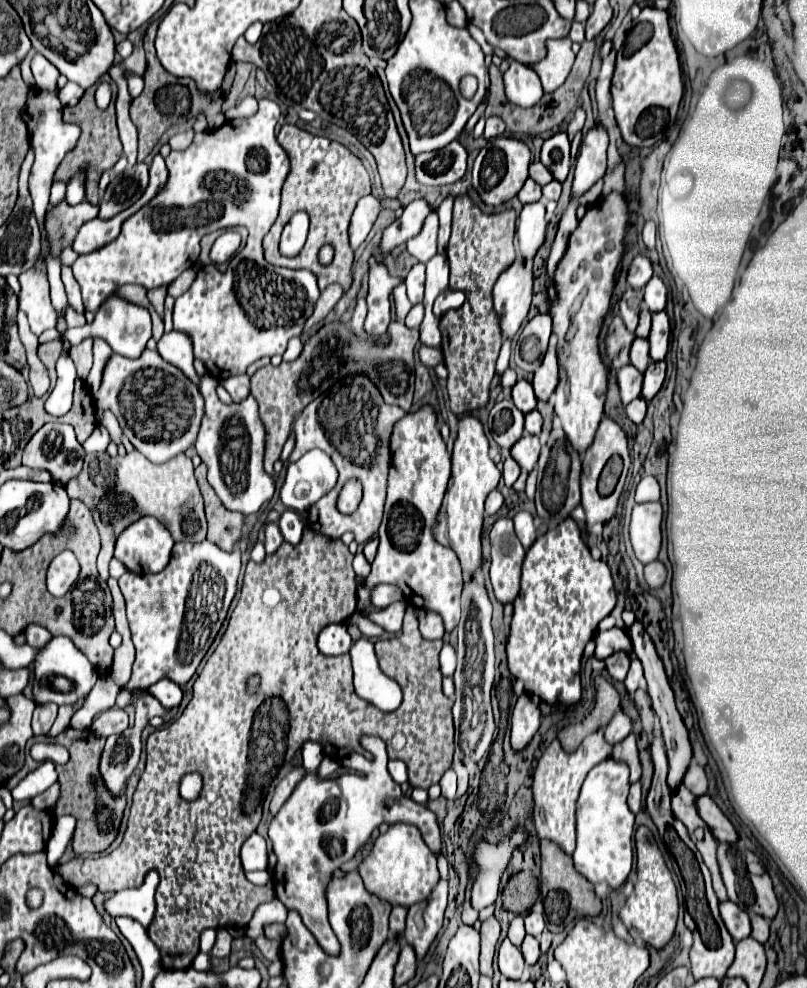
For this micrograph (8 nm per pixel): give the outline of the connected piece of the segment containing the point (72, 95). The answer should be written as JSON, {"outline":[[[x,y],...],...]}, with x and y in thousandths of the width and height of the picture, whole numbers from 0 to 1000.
{"outline":[[[84,83],[79,89],[72,91],[72,99],[74,99],[77,107],[92,107],[102,95],[104,95],[104,89],[97,87],[94,83]]]}

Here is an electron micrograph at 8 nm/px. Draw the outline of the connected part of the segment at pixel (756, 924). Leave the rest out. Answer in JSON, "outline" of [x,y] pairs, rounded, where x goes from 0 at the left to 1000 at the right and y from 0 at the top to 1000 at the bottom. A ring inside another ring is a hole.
{"outline":[[[929,927],[932,931],[932,949],[939,951],[942,955],[949,955],[952,951],[952,931],[947,931],[944,927]]]}

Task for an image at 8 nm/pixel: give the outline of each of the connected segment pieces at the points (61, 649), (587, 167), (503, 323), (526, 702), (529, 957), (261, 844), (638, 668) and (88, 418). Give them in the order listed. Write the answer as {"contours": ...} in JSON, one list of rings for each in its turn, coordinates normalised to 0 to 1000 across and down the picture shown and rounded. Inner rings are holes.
{"contours":[[[[67,644],[62,650],[57,650],[52,656],[47,656],[47,662],[42,666],[42,678],[40,678],[40,704],[42,704],[42,711],[45,713],[57,713],[57,711],[67,711],[72,715],[77,713],[92,713],[99,704],[109,704],[109,700],[114,698],[114,694],[119,692],[119,682],[116,682],[116,676],[114,672],[109,670],[109,666],[89,652],[87,646],[82,644]],[[62,684],[79,684],[84,686],[87,690],[92,690],[92,696],[84,698],[84,700],[72,700],[72,698],[64,698],[62,692],[52,692],[55,688],[59,688]]],[[[739,123],[736,130],[731,130],[729,136],[724,138],[714,160],[714,178],[709,186],[709,198],[724,196],[741,180],[748,178],[751,152],[753,152],[753,134],[743,123]]],[[[637,265],[634,271],[629,271],[629,275],[625,275],[625,279],[620,279],[620,283],[612,289],[612,316],[620,322],[620,336],[625,344],[634,344],[637,338],[644,334],[647,326],[652,324],[657,304],[659,304],[659,269]]],[[[649,700],[632,725],[632,751],[637,759],[647,759],[659,749],[669,735],[669,727],[669,713],[662,711],[659,702]]],[[[652,947],[649,953],[647,953],[647,957],[644,957],[644,962],[649,966],[652,976],[657,976],[657,978],[664,976],[664,972],[669,968],[669,957],[667,957],[667,951],[662,947]]],[[[315,842],[302,854],[300,854],[300,877],[302,881],[330,881],[332,879],[332,856],[330,850]]],[[[783,666],[783,674],[781,674],[781,680],[778,680],[773,692],[776,692],[776,698],[778,698],[781,702],[788,700],[791,694],[796,692],[796,672],[793,672],[791,666]]],[[[102,387],[102,391],[94,393],[92,397],[92,411],[89,415],[74,423],[79,429],[87,429],[94,435],[94,443],[97,445],[107,445],[116,433],[119,433],[119,413],[116,413],[116,405],[114,399],[107,393],[107,387]]]]}

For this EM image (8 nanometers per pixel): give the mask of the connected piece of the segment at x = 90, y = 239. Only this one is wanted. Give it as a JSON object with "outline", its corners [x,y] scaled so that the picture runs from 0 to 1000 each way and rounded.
{"outline":[[[156,211],[154,215],[144,217],[144,219],[136,221],[136,223],[116,221],[116,223],[112,223],[112,225],[107,225],[107,227],[97,233],[97,237],[94,237],[92,245],[89,245],[89,253],[92,253],[94,257],[112,257],[112,255],[124,253],[126,249],[136,247],[136,245],[149,237],[151,225],[154,225],[164,215],[169,215],[169,213],[166,213],[166,211]]]}

